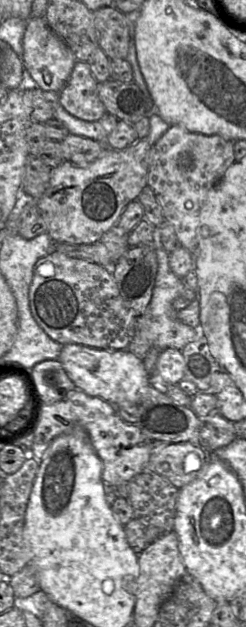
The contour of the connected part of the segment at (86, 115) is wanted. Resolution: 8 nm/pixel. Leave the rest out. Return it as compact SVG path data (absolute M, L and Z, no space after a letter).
M86 61L76 62L58 99L68 113L84 121L100 121L107 113L98 93L98 82Z

